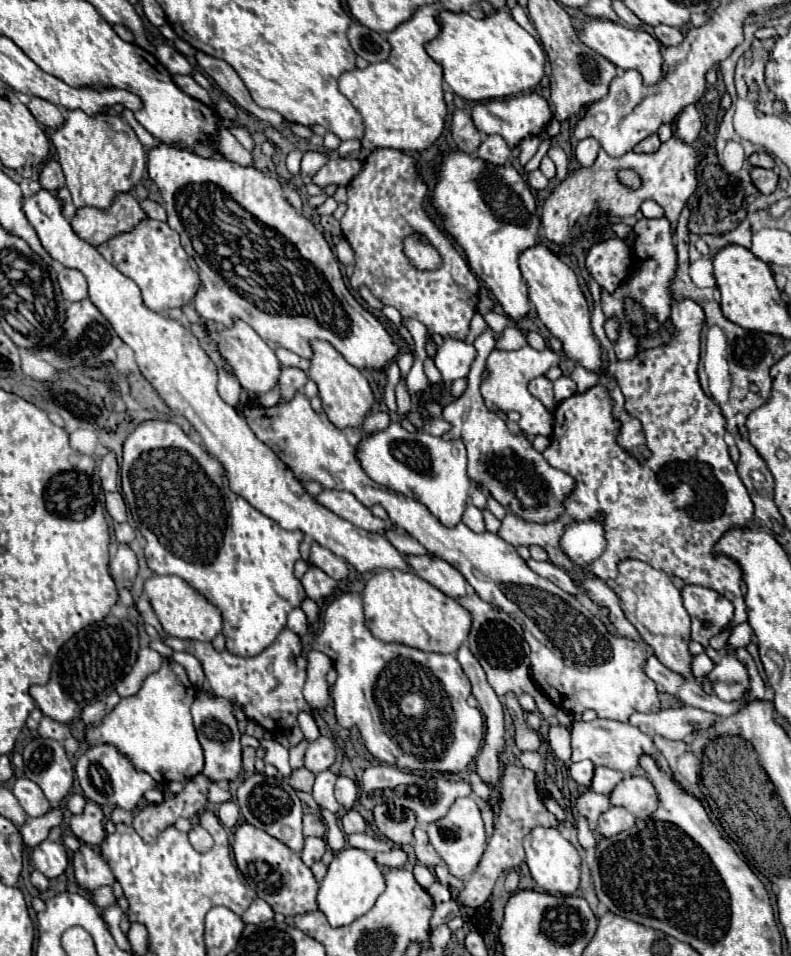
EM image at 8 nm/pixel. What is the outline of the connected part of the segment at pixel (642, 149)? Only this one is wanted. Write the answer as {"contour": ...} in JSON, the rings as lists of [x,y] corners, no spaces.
{"contour":[[[653,133],[653,135],[649,135],[647,139],[639,141],[639,143],[633,147],[633,151],[635,151],[635,153],[653,153],[653,151],[659,149],[659,145],[661,145],[661,141],[659,141],[659,137]]]}

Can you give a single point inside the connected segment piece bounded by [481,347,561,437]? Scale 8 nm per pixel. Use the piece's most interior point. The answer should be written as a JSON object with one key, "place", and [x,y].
{"place":[509,371]}

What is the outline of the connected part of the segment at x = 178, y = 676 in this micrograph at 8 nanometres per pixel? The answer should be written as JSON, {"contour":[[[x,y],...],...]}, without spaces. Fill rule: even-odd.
{"contour":[[[163,659],[161,669],[147,675],[141,689],[135,695],[123,697],[115,705],[115,709],[103,719],[101,725],[85,731],[85,741],[91,745],[93,743],[95,745],[99,745],[99,743],[115,745],[121,753],[125,753],[133,761],[133,765],[137,769],[147,771],[161,785],[167,785],[171,781],[189,781],[191,777],[195,777],[197,773],[203,771],[203,749],[197,741],[197,733],[195,733],[191,711],[189,711],[191,703],[195,699],[195,693],[197,693],[197,689],[191,685],[187,671],[173,659]]]}

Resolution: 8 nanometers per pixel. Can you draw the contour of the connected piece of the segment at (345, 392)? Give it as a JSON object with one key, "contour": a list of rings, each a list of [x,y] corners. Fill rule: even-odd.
{"contour":[[[313,341],[313,359],[311,359],[311,369],[309,377],[317,383],[319,387],[319,397],[323,399],[323,411],[329,417],[329,421],[339,427],[359,427],[359,421],[367,417],[373,405],[373,391],[363,377],[359,369],[349,365],[345,357],[327,341]]]}

